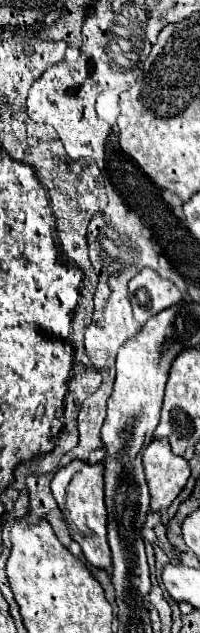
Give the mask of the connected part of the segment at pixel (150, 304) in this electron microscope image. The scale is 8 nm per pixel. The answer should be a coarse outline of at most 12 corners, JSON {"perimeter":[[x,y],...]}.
{"perimeter":[[144,268],[130,280],[134,320],[180,302],[170,280]]}

